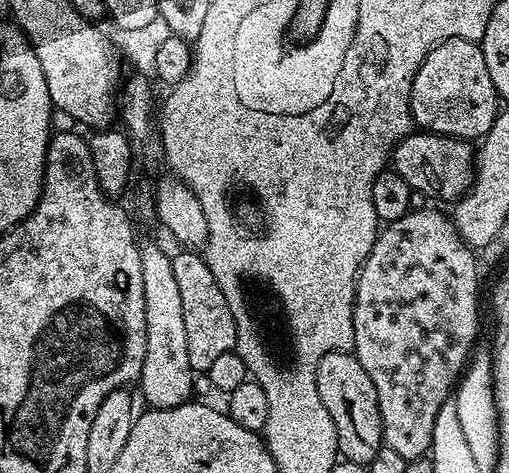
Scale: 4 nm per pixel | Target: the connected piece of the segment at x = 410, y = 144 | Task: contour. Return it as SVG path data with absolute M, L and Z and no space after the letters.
M413 130L400 137L391 148L392 171L407 182L414 193L456 202L469 191L475 175L475 148L468 140L440 136L438 132Z

